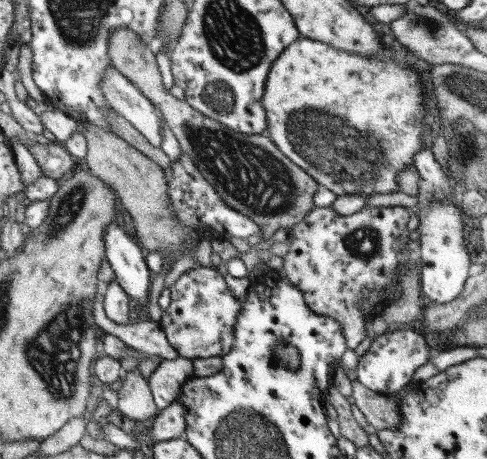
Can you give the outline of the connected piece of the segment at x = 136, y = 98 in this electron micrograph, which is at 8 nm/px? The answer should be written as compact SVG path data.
M111 66L103 78L103 91L112 108L124 116L155 146L165 140L163 119L154 101L129 80L121 71Z

